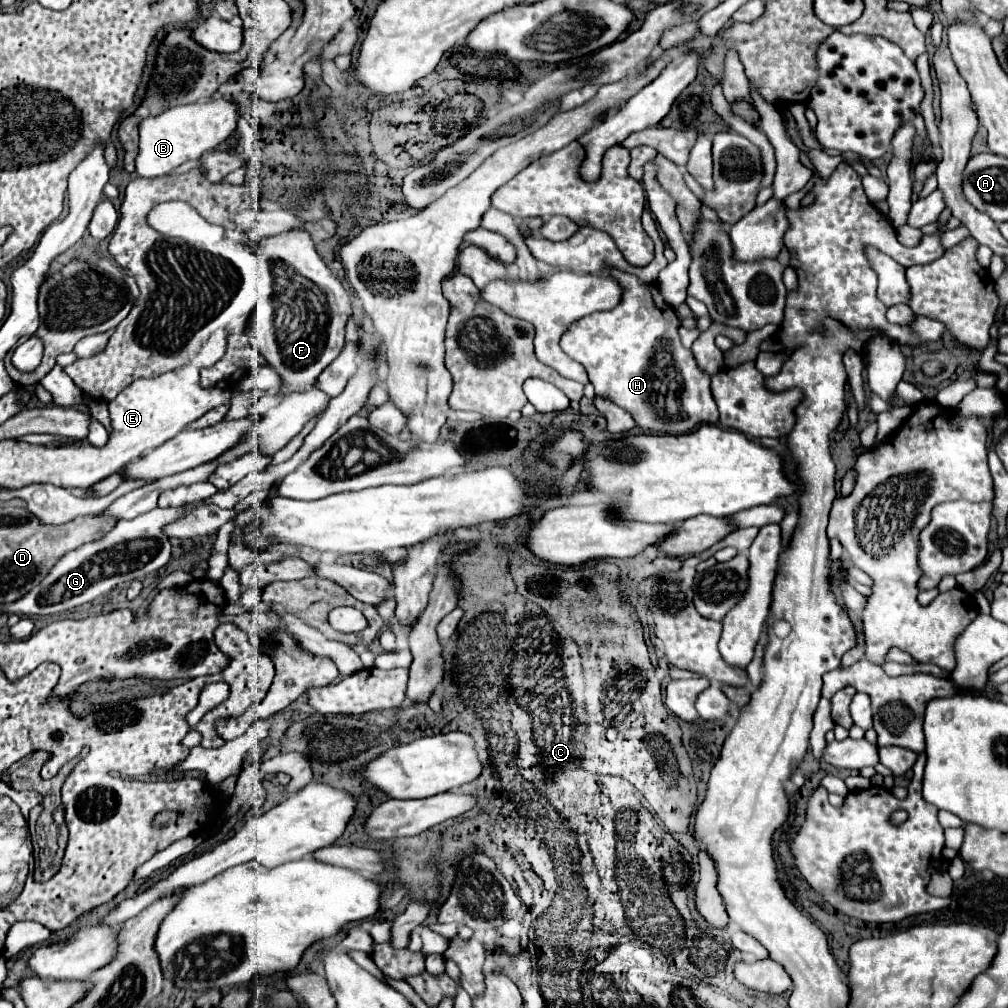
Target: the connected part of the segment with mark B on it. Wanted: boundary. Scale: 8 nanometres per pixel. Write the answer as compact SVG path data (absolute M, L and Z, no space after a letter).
M229 99L197 101L191 105L177 105L163 111L157 117L147 117L139 125L139 147L137 147L137 175L139 177L163 177L175 167L197 159L209 149L217 149L225 143L237 127L239 107Z

